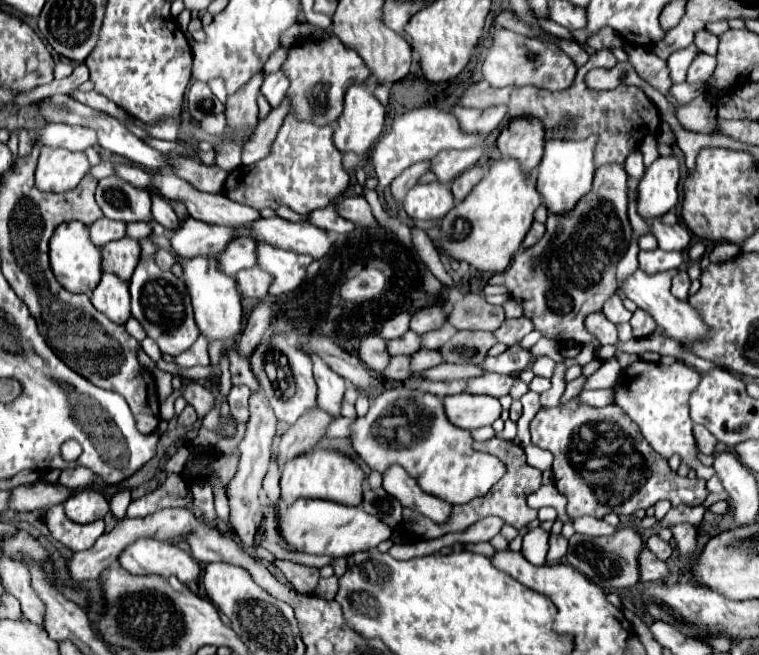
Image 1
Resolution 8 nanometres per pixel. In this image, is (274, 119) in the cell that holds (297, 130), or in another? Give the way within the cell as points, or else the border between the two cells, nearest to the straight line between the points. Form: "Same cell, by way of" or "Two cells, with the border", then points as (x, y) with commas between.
Two cells, with the border (242, 165), (246, 167), (247, 165), (253, 165), (253, 163), (271, 154), (276, 134), (279, 134), (280, 126), (283, 126), (284, 118), (289, 113)

